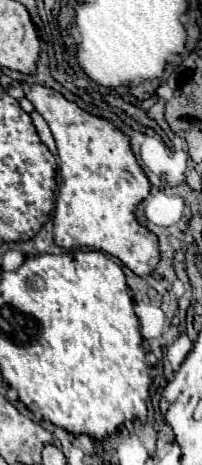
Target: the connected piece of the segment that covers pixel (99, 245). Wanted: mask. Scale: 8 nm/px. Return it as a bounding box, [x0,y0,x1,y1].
[21,84,159,276]

